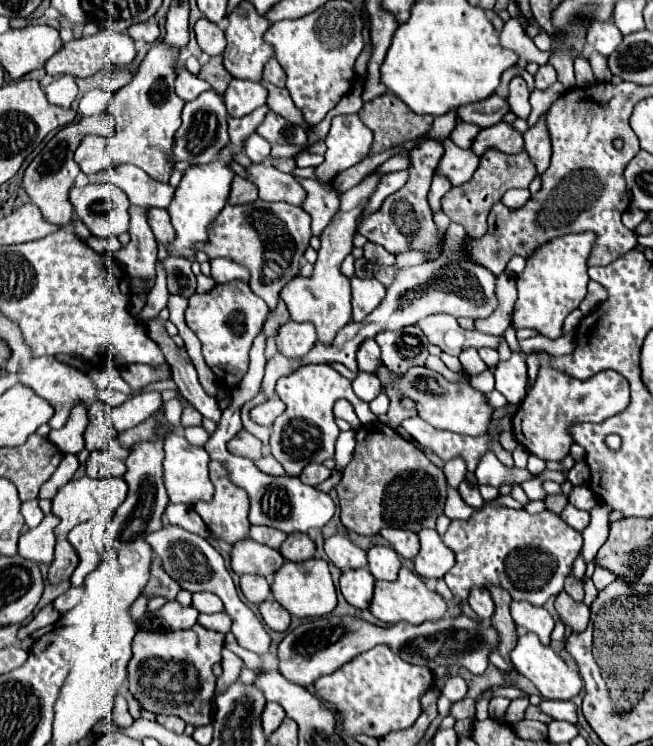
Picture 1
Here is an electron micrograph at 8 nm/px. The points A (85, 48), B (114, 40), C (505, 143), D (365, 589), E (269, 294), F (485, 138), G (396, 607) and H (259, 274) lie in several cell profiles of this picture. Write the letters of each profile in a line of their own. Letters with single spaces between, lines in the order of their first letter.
A B
C F
D
E H
G

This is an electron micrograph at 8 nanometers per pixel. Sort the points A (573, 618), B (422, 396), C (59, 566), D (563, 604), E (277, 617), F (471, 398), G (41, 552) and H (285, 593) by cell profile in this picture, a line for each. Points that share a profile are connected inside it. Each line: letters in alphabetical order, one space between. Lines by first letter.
A D
B F
C
E
G
H

